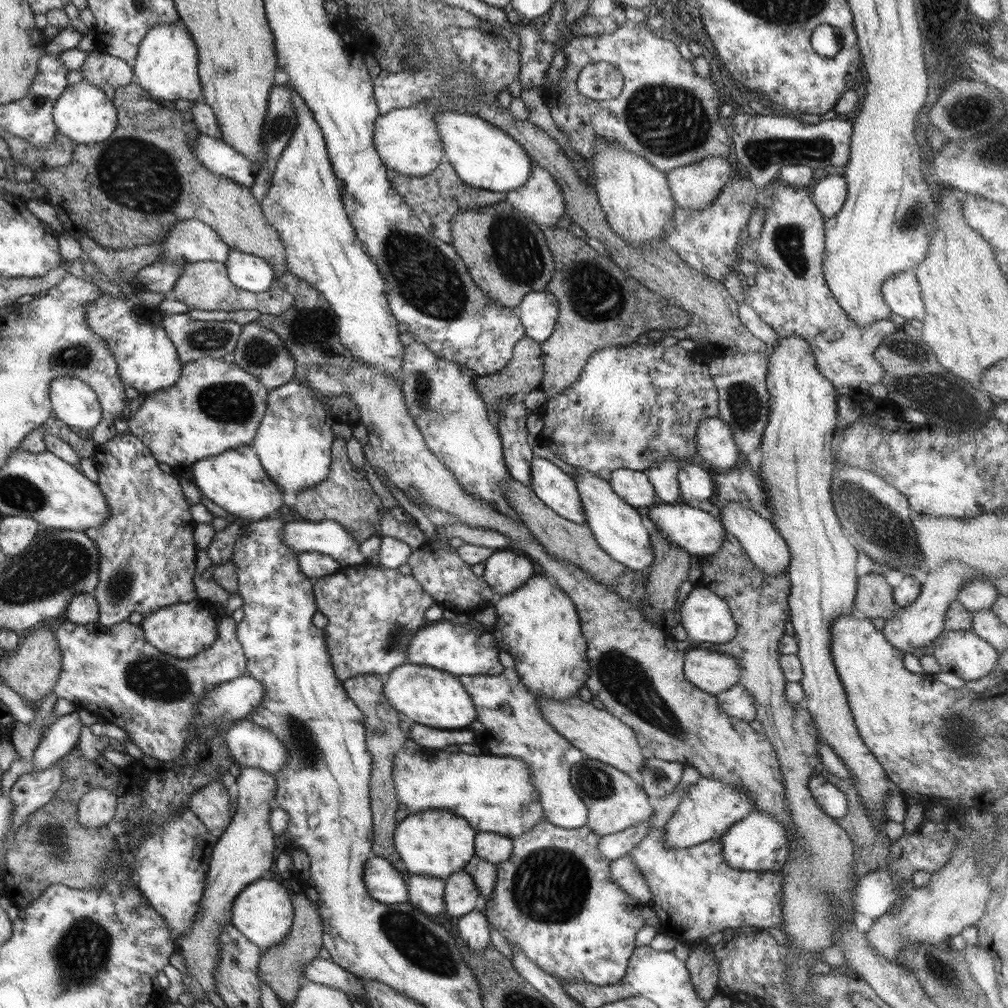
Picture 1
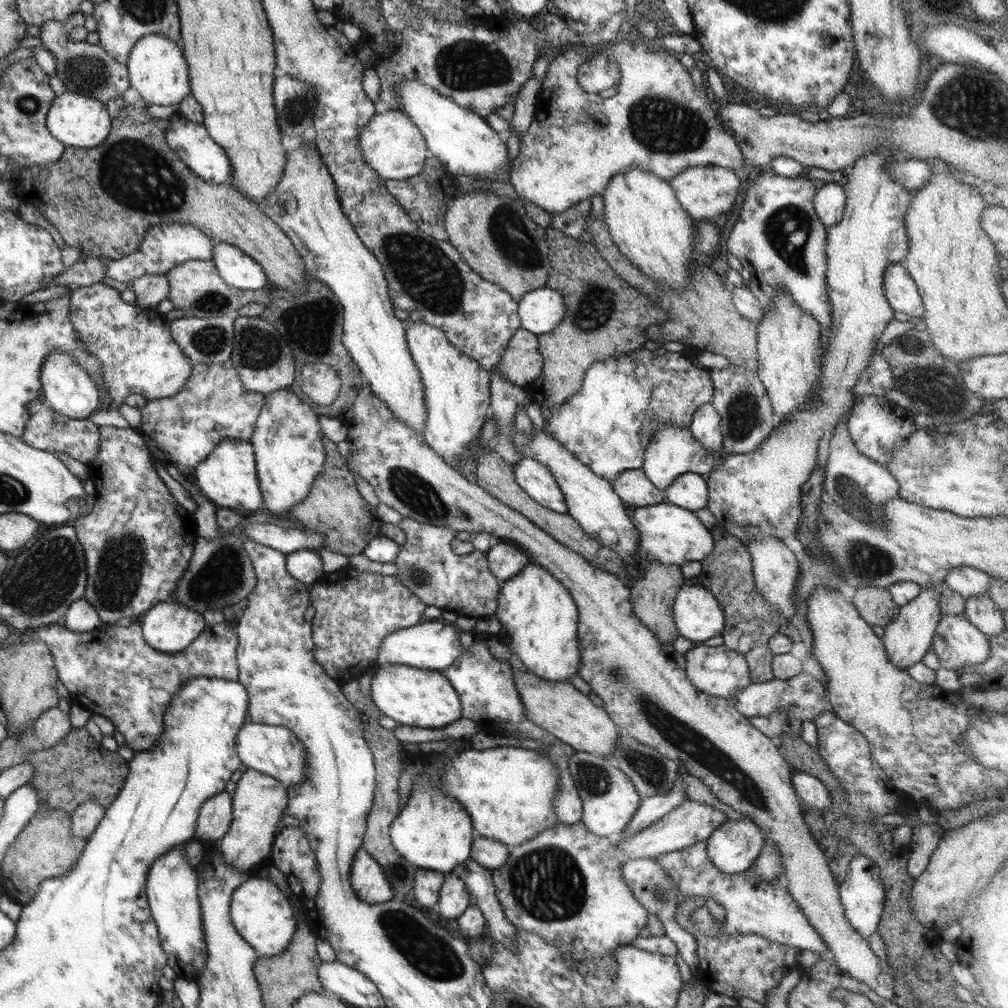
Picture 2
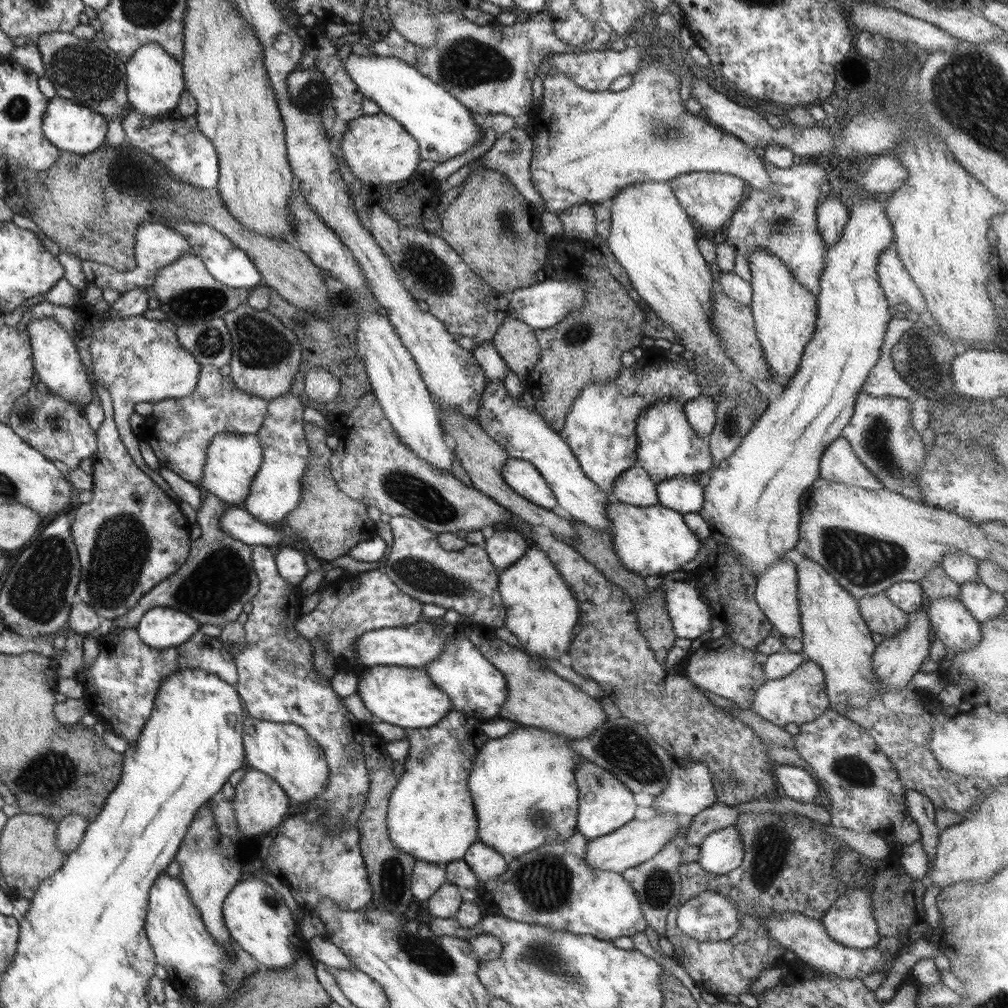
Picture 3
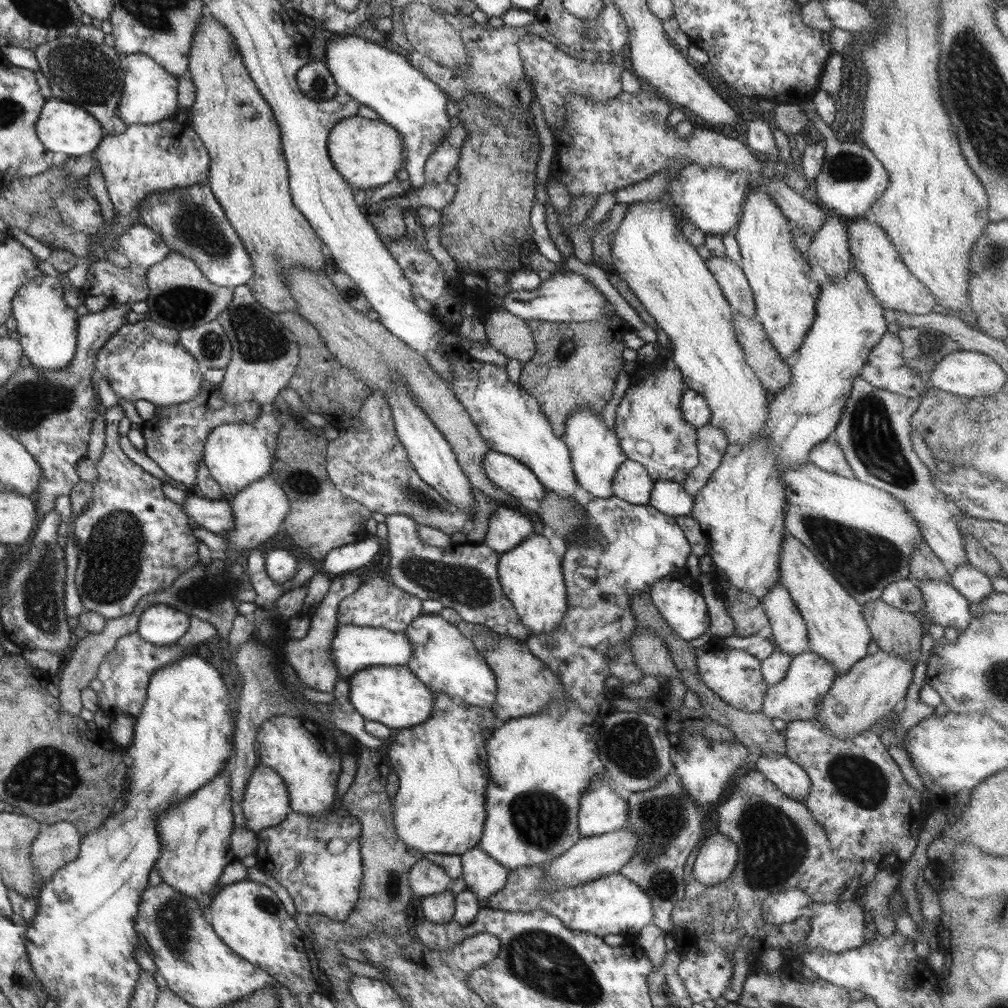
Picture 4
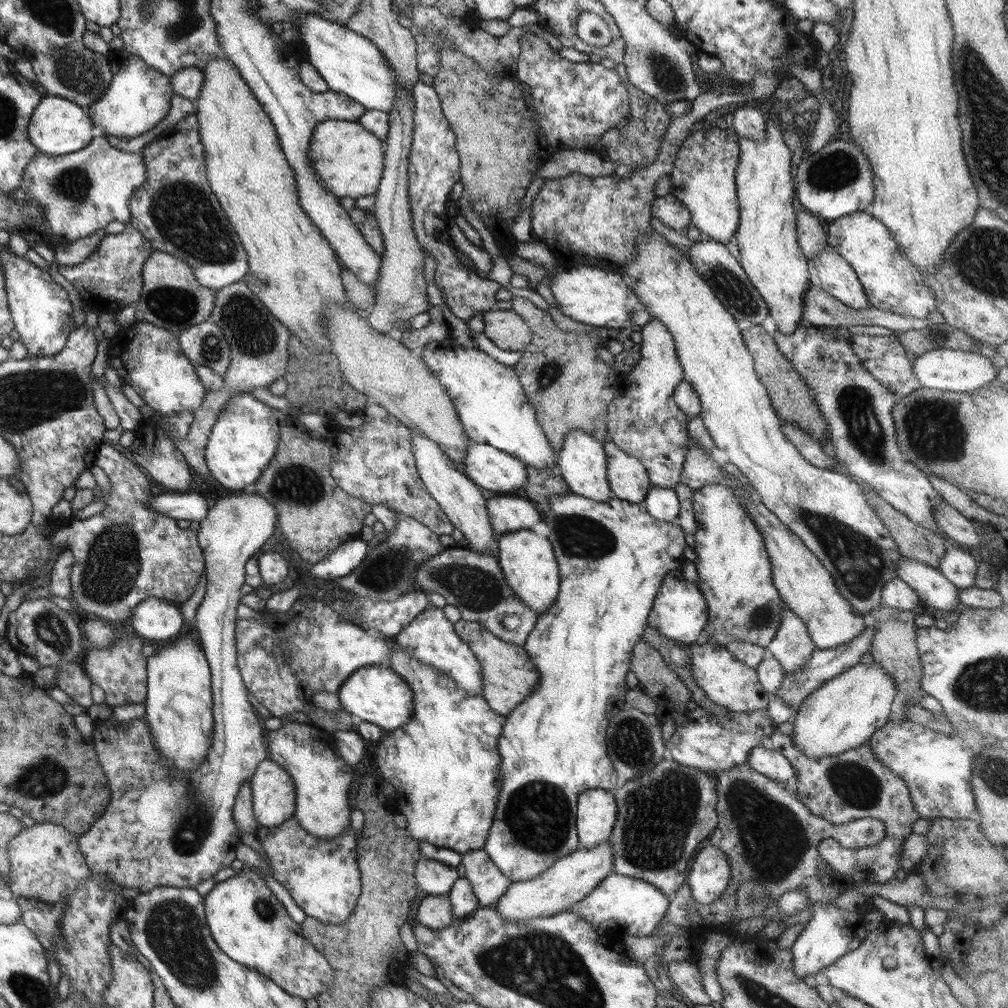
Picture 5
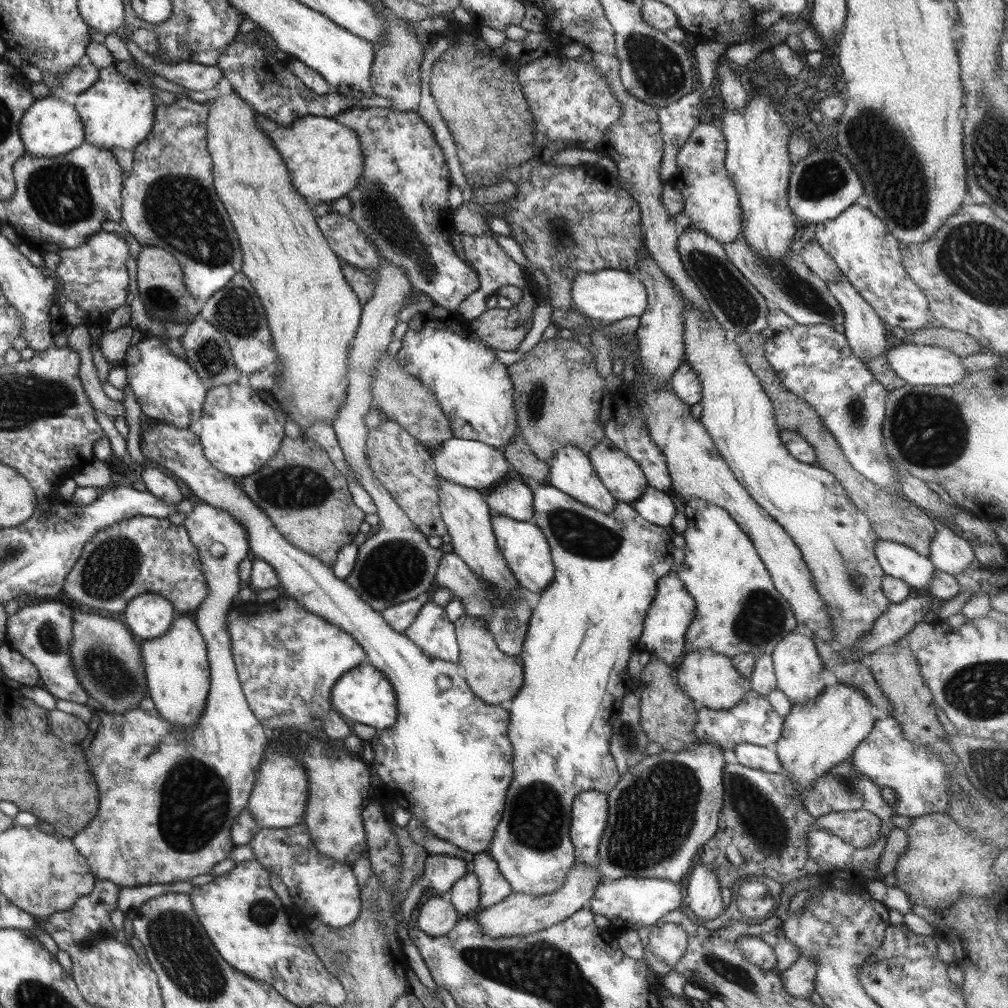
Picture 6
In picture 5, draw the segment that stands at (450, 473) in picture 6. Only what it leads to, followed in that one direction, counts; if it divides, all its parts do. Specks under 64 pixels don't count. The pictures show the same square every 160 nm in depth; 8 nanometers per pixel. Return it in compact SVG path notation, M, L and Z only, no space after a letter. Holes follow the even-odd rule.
M467 442L464 464L460 470L476 486L498 494L524 494L526 465L514 456L489 444Z

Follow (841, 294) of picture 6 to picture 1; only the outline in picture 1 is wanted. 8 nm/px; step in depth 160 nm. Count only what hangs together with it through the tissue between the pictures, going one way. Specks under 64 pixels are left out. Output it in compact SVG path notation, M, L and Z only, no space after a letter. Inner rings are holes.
M828 175L812 188L812 198L825 219L836 216L847 197L843 175Z

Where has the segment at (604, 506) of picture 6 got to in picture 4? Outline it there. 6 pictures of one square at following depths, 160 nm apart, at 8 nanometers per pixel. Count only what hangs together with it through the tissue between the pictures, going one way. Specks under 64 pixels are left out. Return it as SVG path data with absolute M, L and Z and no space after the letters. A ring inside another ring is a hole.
M589 408L575 410L566 421L562 438L570 451L570 463L577 484L598 498L613 495L612 480L620 464L628 458L622 452L615 429L608 429L602 421L602 413L594 414Z

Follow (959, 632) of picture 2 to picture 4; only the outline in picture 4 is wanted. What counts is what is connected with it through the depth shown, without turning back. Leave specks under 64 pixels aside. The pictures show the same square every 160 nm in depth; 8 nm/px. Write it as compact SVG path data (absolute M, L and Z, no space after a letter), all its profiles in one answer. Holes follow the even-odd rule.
M924 579L917 581L917 587L923 594L923 604L926 606L923 615L944 628L954 626L960 632L968 626L969 620L976 613L968 599L949 582Z

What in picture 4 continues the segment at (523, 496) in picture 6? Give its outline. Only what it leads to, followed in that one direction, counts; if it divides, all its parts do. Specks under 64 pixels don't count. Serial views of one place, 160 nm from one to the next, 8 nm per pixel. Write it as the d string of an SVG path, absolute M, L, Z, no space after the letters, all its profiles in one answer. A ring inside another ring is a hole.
M499 504L490 515L484 543L502 554L523 543L537 527L535 518L528 516L526 512Z

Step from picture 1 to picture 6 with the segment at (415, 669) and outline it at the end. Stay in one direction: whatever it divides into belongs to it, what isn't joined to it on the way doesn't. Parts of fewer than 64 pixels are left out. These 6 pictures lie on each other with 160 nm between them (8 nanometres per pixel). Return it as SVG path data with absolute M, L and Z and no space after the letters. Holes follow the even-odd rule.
M367 660L356 668L345 672L332 687L331 708L348 721L366 724L372 728L390 728L397 717L397 702L392 685L383 672L374 668Z

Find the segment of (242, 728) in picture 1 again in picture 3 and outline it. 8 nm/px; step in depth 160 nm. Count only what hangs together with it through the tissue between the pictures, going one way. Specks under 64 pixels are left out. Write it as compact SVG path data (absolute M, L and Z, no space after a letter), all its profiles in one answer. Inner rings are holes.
M245 716L243 720L245 760L252 769L271 776L297 803L318 799L327 787L329 768L322 747L304 728L294 723L277 723Z

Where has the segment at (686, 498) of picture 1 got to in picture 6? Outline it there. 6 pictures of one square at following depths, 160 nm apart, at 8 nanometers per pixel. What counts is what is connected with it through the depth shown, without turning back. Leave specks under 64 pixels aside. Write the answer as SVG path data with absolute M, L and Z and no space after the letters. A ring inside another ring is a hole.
M646 487L644 494L630 504L644 520L667 529L676 512L671 494L656 487Z

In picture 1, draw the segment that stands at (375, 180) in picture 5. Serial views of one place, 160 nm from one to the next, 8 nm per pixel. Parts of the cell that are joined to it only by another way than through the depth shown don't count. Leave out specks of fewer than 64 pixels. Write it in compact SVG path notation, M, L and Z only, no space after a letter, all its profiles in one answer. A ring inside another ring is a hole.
M416 106L410 108L397 108L380 115L375 122L373 139L373 145L379 157L382 159L382 162L387 168L395 170L398 174L405 174L406 176L424 176L432 172L442 160L445 160L433 115L421 114Z

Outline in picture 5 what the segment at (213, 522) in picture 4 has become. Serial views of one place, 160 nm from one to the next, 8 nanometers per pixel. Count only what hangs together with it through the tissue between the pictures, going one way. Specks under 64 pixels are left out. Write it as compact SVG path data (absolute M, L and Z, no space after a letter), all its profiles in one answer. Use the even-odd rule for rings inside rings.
M195 490L184 493L163 492L150 497L147 504L162 516L176 520L195 520L198 523L205 519L210 508L206 499Z

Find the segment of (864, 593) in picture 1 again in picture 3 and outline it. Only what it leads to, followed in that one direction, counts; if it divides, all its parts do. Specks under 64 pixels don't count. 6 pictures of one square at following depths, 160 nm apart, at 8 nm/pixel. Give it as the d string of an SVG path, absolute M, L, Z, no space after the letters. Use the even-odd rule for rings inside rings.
M884 592L859 598L858 608L868 628L885 638L904 630L909 624L910 615L898 608Z

